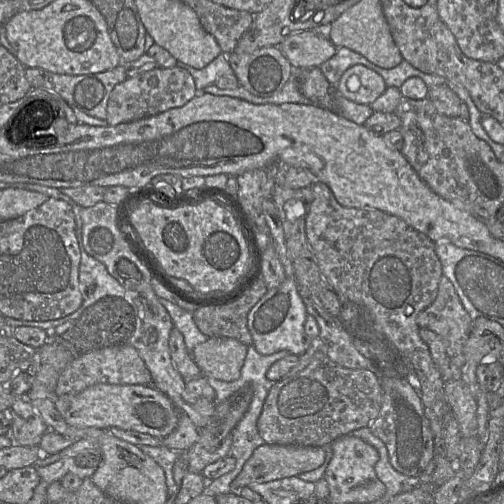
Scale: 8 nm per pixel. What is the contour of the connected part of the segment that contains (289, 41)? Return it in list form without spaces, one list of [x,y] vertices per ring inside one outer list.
[[[315,30],[292,34],[280,44],[279,49],[295,71],[319,67],[337,51],[336,46],[326,37],[326,34]]]

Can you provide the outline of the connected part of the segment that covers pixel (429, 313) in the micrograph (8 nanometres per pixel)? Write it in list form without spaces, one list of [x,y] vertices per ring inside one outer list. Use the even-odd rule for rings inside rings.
[[[445,276],[439,281],[435,300],[418,314],[416,321],[419,328],[429,329],[442,338],[450,361],[461,369],[466,362],[463,347],[473,319]]]

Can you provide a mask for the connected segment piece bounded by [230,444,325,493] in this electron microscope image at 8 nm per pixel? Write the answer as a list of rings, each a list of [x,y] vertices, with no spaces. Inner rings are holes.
[[[263,444],[257,447],[244,463],[242,470],[230,484],[230,492],[235,493],[250,484],[266,483],[312,471],[318,468],[324,459],[325,451],[322,447]]]

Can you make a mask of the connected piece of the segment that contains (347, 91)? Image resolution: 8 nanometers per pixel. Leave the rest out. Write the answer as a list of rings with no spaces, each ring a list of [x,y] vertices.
[[[354,65],[342,74],[336,92],[355,103],[371,105],[386,88],[384,79],[377,72]]]

